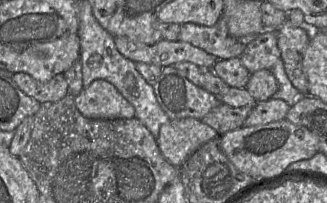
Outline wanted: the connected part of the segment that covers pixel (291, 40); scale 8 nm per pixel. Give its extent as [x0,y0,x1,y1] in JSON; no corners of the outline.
[276,20,310,95]

